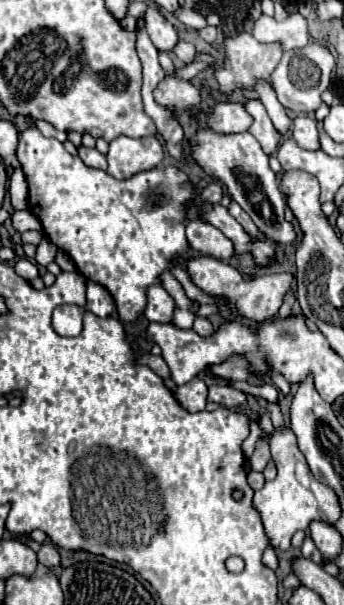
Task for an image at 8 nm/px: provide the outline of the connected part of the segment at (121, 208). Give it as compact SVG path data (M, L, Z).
M36 125L22 133L17 156L28 181L30 213L40 219L50 243L66 253L88 281L112 293L122 321L138 323L148 301L148 287L162 285L160 277L172 267L184 267L190 251L184 231L190 219L200 217L218 227L234 241L238 255L258 251L240 223L220 203L210 209L188 209L194 189L186 173L174 165L160 165L118 181L102 169L84 165L60 141L44 137Z

